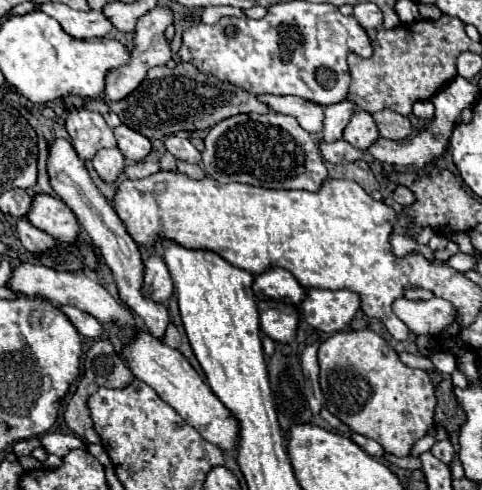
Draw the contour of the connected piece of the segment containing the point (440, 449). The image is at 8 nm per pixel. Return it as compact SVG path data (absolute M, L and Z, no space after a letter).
M439 440L439 442L435 442L433 448L431 448L431 454L433 454L435 458L439 458L441 462L445 462L445 464L451 464L451 460L455 458L455 450L453 450L453 446L451 446L449 440Z

